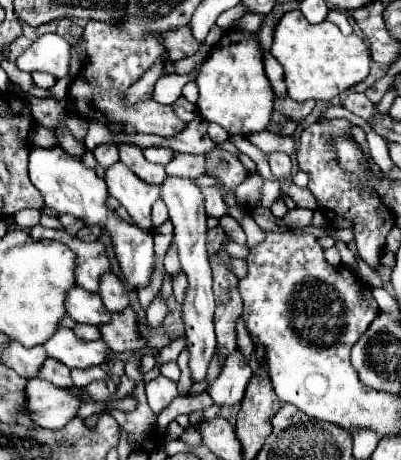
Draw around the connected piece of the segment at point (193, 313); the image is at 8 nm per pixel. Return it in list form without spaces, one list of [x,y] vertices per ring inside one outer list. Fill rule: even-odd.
[[[166,176],[162,182],[162,200],[168,206],[170,220],[174,224],[174,244],[178,248],[178,258],[182,264],[184,274],[188,276],[188,292],[182,304],[182,318],[186,326],[186,340],[190,350],[190,370],[196,382],[206,378],[206,370],[210,358],[216,348],[216,334],[214,334],[214,296],[212,296],[212,270],[208,264],[206,252],[206,210],[204,210],[204,196],[194,180]]]

